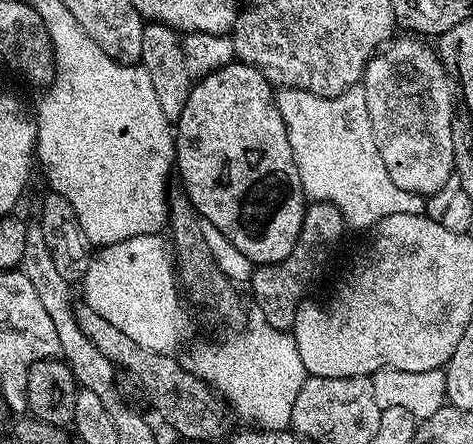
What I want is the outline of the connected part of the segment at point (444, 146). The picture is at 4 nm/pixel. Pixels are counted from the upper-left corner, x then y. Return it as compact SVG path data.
M415 37L403 38L407 39L396 38L375 52L363 70L361 86L365 105L369 105L369 121L373 121L377 153L393 177L393 185L430 197L453 178L451 128L457 123L457 91L434 46L426 47L426 42Z

